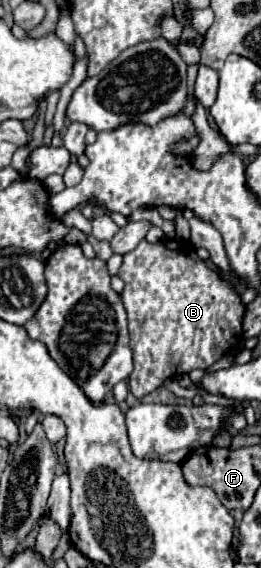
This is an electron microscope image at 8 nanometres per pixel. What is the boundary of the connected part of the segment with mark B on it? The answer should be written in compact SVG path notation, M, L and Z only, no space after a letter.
M142 240L132 252L122 256L118 276L126 288L122 292L122 304L128 312L130 348L134 354L134 370L130 374L130 390L136 398L142 398L164 384L166 378L178 378L194 368L206 370L226 352L230 352L242 340L244 304L232 282L220 272L212 270L186 240L160 240L150 244Z

